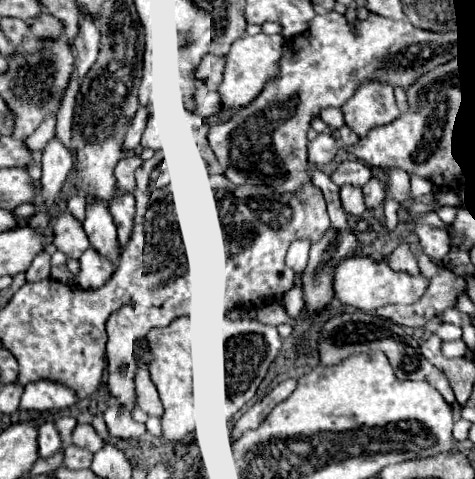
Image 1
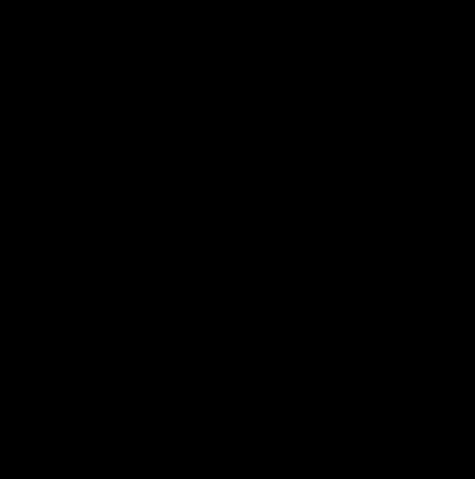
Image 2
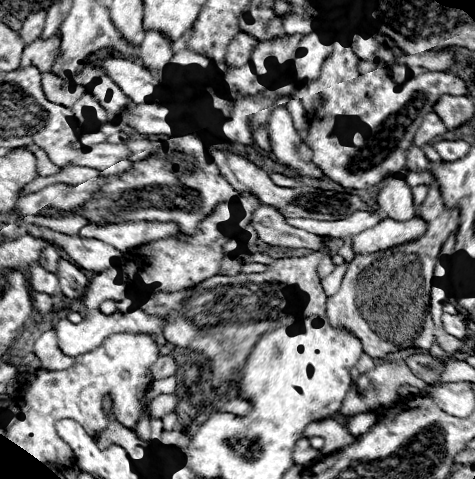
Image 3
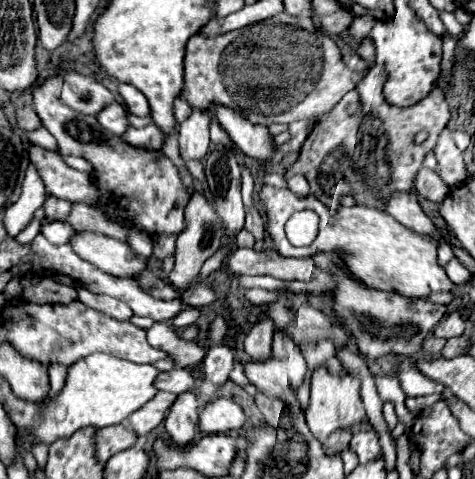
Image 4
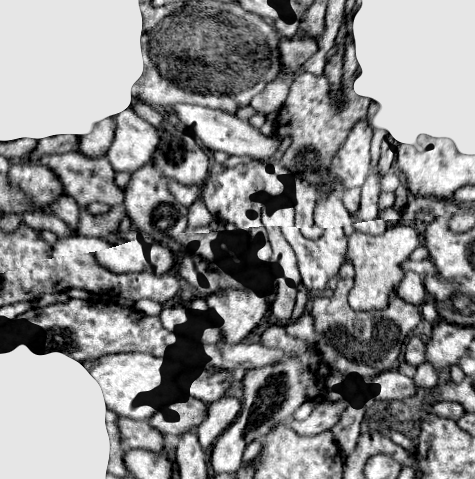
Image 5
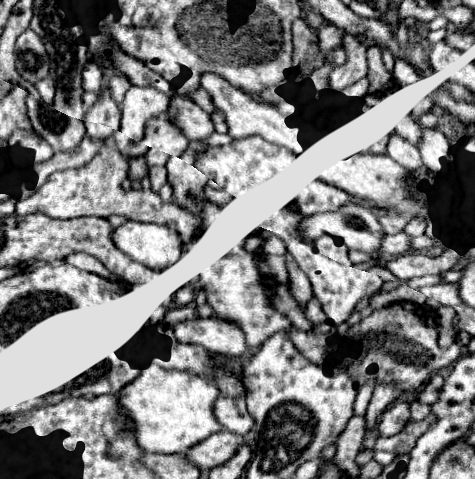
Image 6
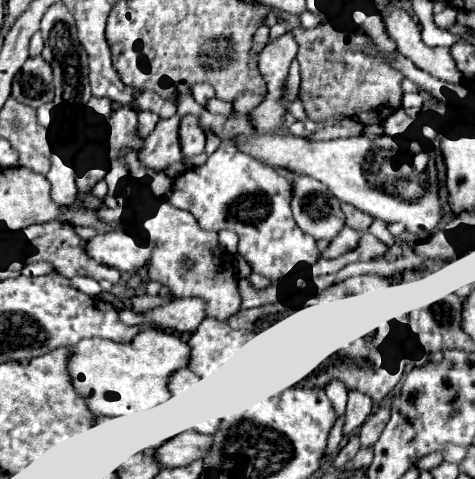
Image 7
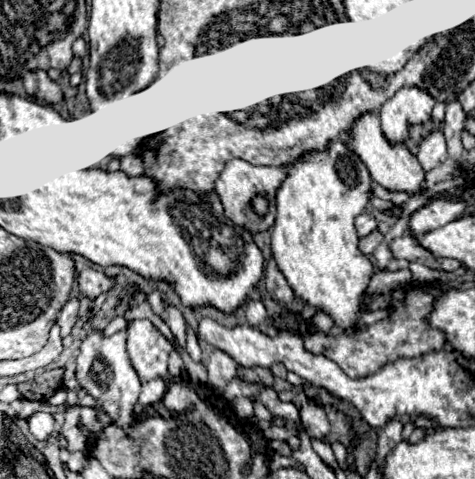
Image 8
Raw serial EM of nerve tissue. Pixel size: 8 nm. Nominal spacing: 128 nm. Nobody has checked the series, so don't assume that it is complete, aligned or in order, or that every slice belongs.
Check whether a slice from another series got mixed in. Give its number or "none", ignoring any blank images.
8

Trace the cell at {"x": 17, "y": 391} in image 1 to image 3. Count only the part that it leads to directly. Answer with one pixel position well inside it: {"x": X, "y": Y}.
{"x": 452, "y": 111}

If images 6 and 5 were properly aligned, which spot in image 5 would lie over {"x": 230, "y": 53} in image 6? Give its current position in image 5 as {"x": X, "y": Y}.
{"x": 208, "y": 73}

